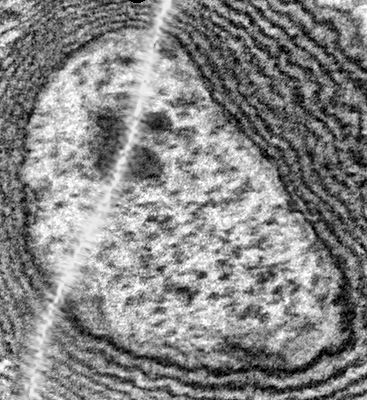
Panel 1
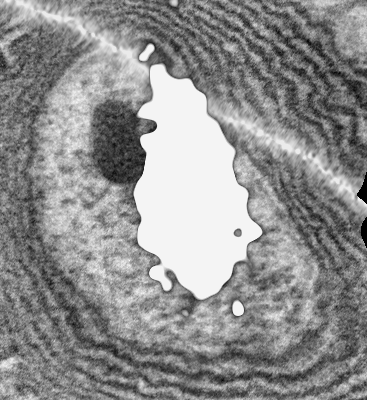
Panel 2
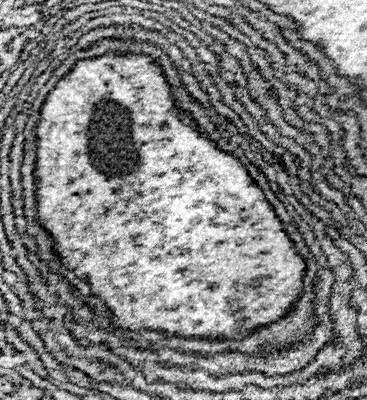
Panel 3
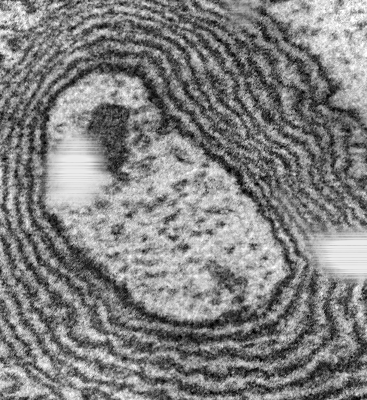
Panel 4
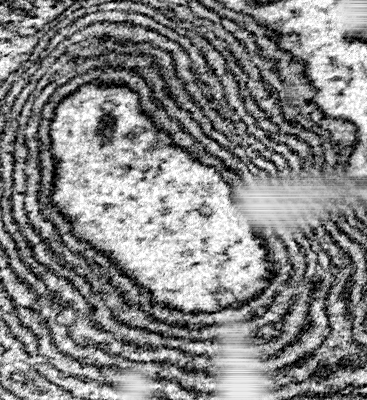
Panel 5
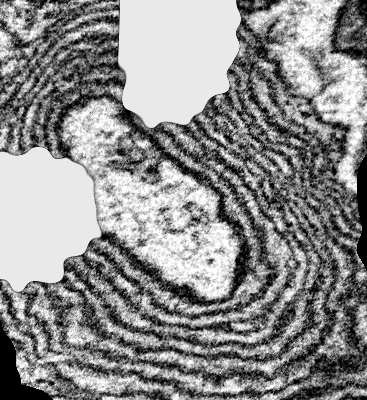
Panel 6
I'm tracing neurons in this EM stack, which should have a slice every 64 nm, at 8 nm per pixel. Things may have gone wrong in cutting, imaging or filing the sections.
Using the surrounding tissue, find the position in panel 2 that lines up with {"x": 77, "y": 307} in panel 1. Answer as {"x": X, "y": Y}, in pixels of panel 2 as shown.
{"x": 81, "y": 314}

